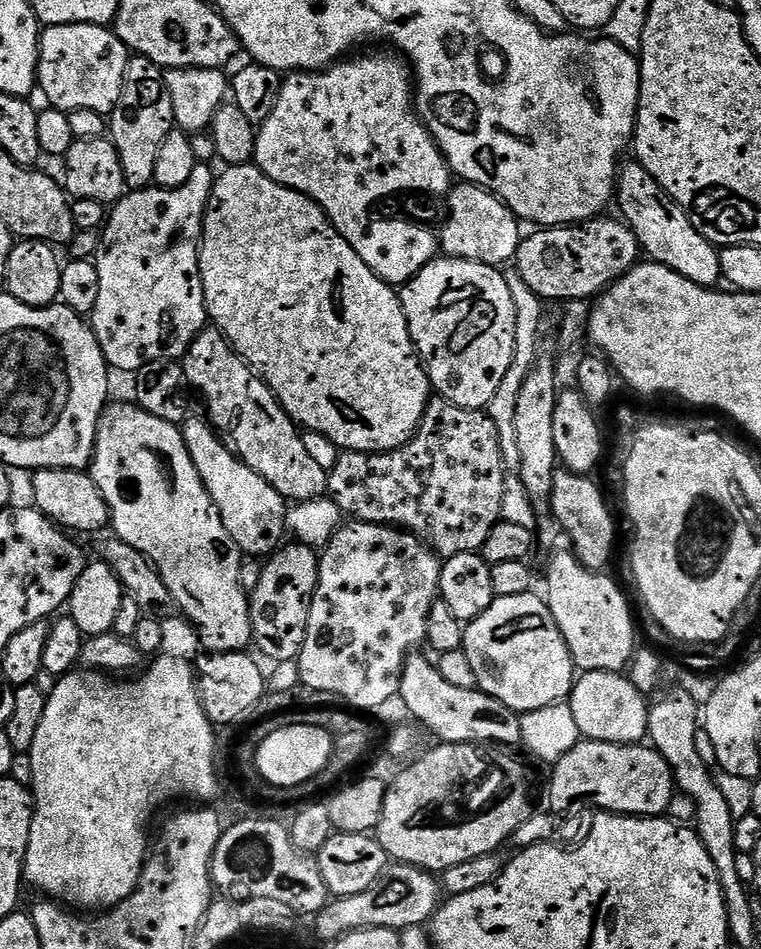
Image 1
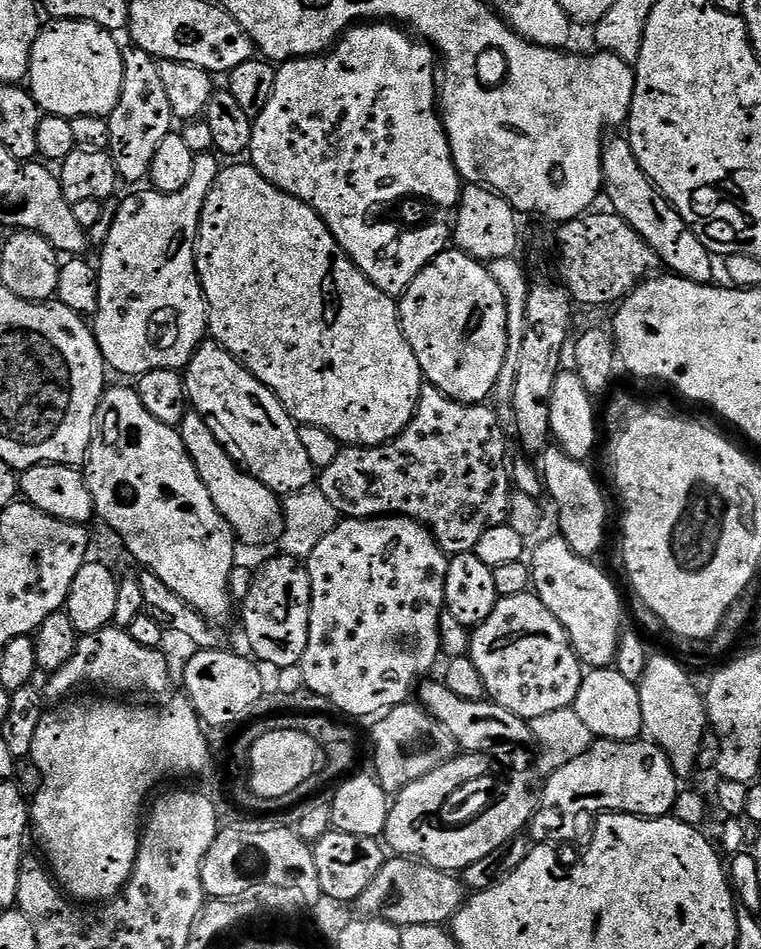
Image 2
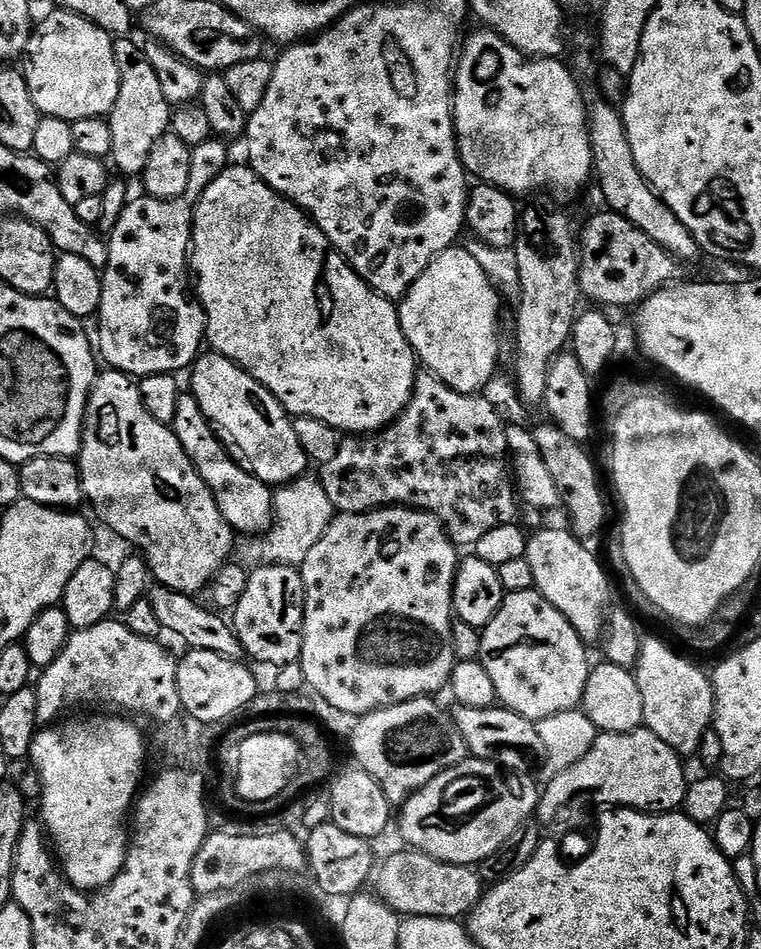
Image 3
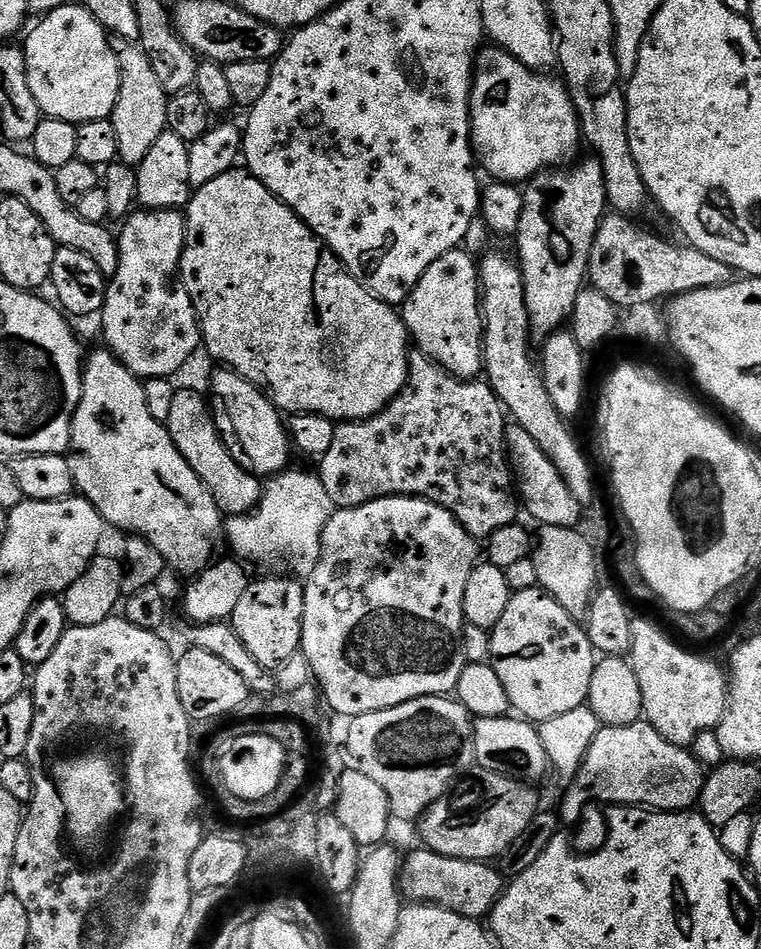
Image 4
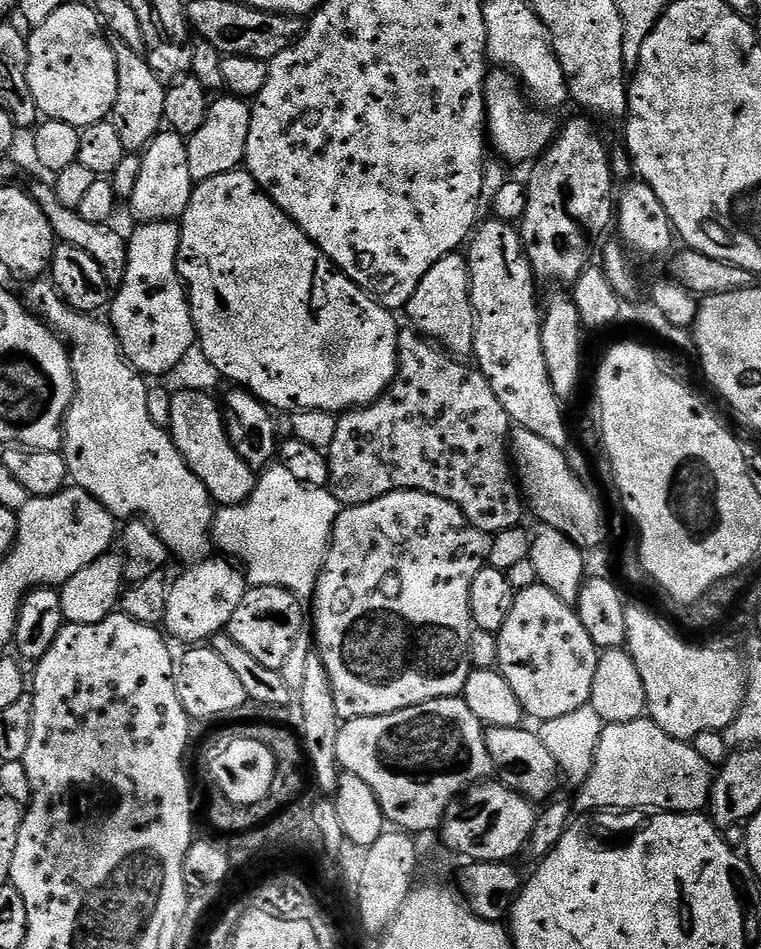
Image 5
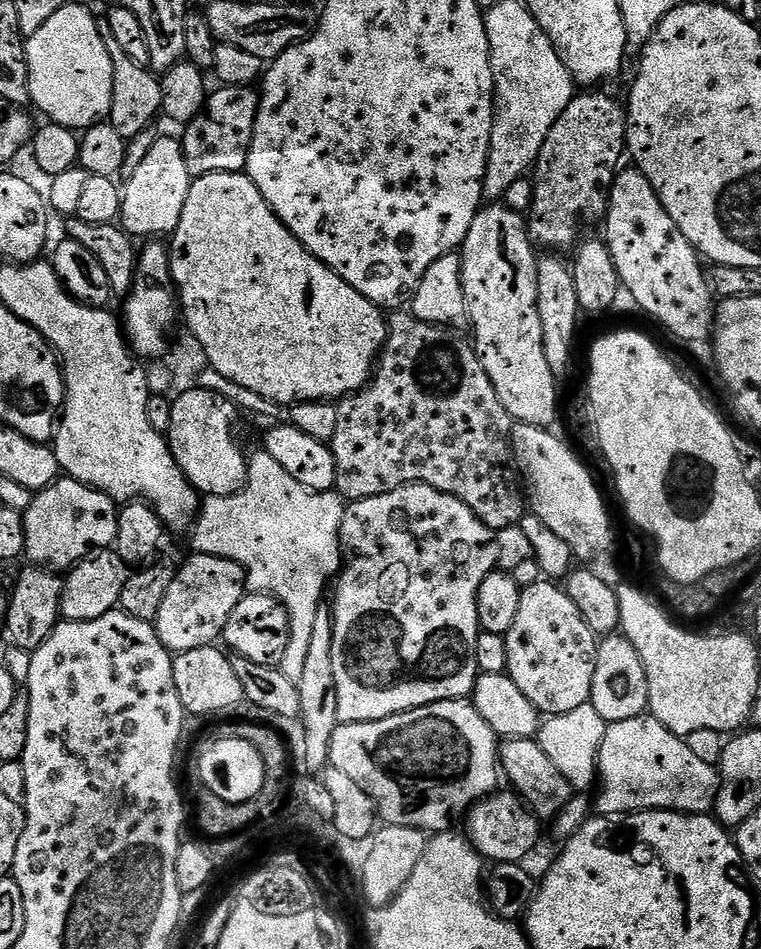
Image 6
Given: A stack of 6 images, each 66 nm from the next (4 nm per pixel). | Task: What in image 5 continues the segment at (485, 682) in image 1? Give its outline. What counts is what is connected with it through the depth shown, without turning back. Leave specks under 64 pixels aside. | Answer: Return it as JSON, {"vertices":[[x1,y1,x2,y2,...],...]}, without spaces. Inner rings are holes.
{"vertices":[[537,582,516,593,514,606,510,606,510,618,506,618,506,626,496,633,496,641,496,668,506,678,506,682,510,682,510,690,518,694,518,702,522,702,529,717,533,716,537,722,562,718,566,714,574,714,574,710,585,707,591,701,601,649,596,648,590,634,586,634,586,626,582,626,575,607,558,598,558,594,554,594,554,590,545,584]]}

